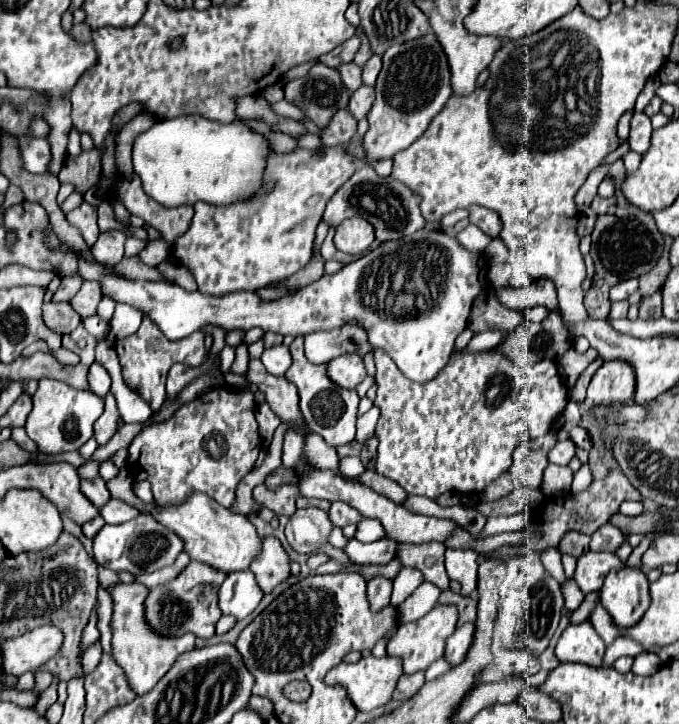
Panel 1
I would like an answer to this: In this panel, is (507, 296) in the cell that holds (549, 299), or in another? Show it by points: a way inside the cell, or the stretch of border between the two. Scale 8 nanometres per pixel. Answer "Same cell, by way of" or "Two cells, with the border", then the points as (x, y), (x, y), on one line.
Same cell, by way of (529, 294)

